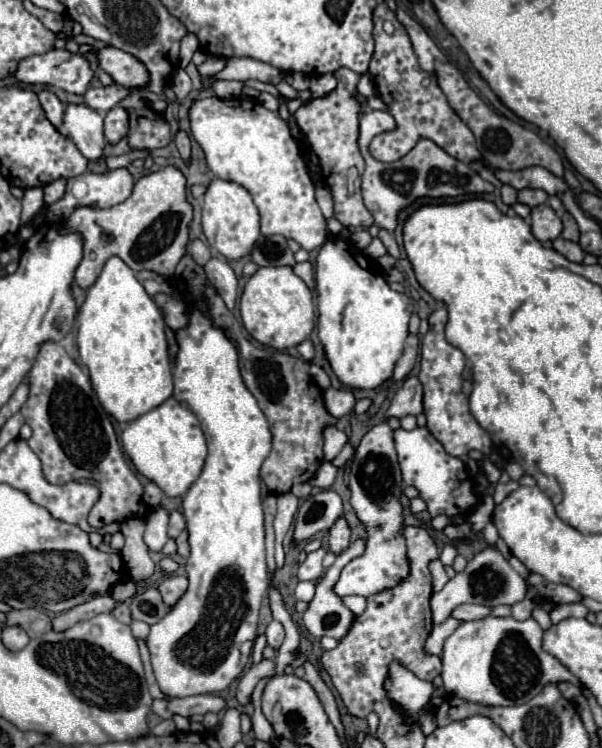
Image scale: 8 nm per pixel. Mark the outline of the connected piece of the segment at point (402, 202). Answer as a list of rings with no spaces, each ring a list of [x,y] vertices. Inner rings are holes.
[[[367,111],[361,115],[359,125],[359,149],[365,159],[365,173],[363,173],[363,201],[365,207],[375,217],[375,223],[387,231],[393,231],[397,225],[397,213],[411,205],[419,197],[457,197],[467,193],[491,193],[493,185],[485,181],[481,175],[473,173],[473,169],[445,153],[439,145],[435,145],[431,139],[419,139],[417,145],[401,159],[393,163],[383,163],[371,157],[369,143],[375,135],[381,135],[385,131],[395,129],[395,119],[387,111]],[[429,175],[429,183],[427,183]]]

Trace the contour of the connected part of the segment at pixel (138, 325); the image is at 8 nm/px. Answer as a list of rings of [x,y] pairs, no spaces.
[[[117,255],[107,259],[97,281],[87,289],[77,319],[79,355],[87,365],[91,385],[109,415],[119,423],[125,423],[171,397],[173,381],[163,315],[123,259]]]

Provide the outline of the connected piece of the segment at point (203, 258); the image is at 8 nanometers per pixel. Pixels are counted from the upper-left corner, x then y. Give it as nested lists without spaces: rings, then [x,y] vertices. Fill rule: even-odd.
[[[195,239],[191,245],[189,245],[189,255],[195,259],[195,263],[199,265],[205,265],[209,259],[211,259],[211,253],[209,253],[209,247],[205,243],[201,243],[199,239]]]

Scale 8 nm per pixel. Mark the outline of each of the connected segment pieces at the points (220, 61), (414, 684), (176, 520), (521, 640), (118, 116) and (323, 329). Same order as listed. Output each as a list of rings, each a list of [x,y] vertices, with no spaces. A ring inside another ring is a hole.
[[[208,56],[203,64],[197,66],[197,70],[201,76],[207,78],[219,73],[219,71],[223,70],[224,67],[225,58]]]
[[[393,663],[387,677],[387,695],[409,715],[411,721],[419,721],[423,707],[429,703],[433,683],[417,679],[411,671]]]
[[[173,511],[173,513],[169,515],[169,537],[175,539],[183,529],[185,529],[185,519],[183,519],[183,515],[181,515],[179,511]]]
[[[493,617],[461,623],[443,645],[443,685],[461,699],[487,705],[519,705],[531,701],[545,685],[569,681],[581,685],[577,677],[551,653],[543,651],[543,629],[535,619],[517,621],[513,617]]]
[[[119,105],[113,107],[105,117],[105,137],[109,143],[117,143],[127,135],[127,111]]]
[[[329,237],[317,253],[315,263],[315,283],[317,283],[317,309],[319,309],[319,339],[323,343],[325,355],[331,363],[333,373],[345,387],[351,389],[375,389],[391,377],[393,365],[403,353],[403,343],[409,335],[409,317],[413,303],[405,293],[393,291],[381,269],[373,263],[367,269],[355,261],[349,241],[341,237]]]

